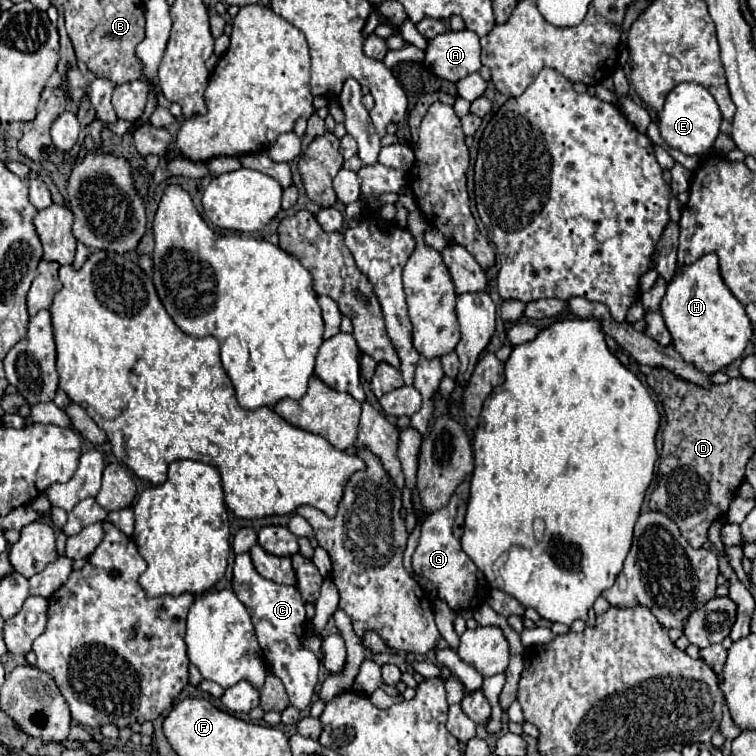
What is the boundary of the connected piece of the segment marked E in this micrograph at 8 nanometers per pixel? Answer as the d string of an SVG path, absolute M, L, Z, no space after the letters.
M679 84L667 94L659 130L667 146L677 148L687 156L703 156L713 148L713 142L719 136L721 120L721 110L707 88L699 84Z

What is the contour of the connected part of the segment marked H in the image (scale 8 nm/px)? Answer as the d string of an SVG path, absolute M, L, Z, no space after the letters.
M707 254L695 264L683 266L679 274L673 276L661 302L661 316L671 332L673 348L685 362L693 364L703 374L713 374L743 356L743 350L753 334L743 304L731 294L719 274L715 254Z

